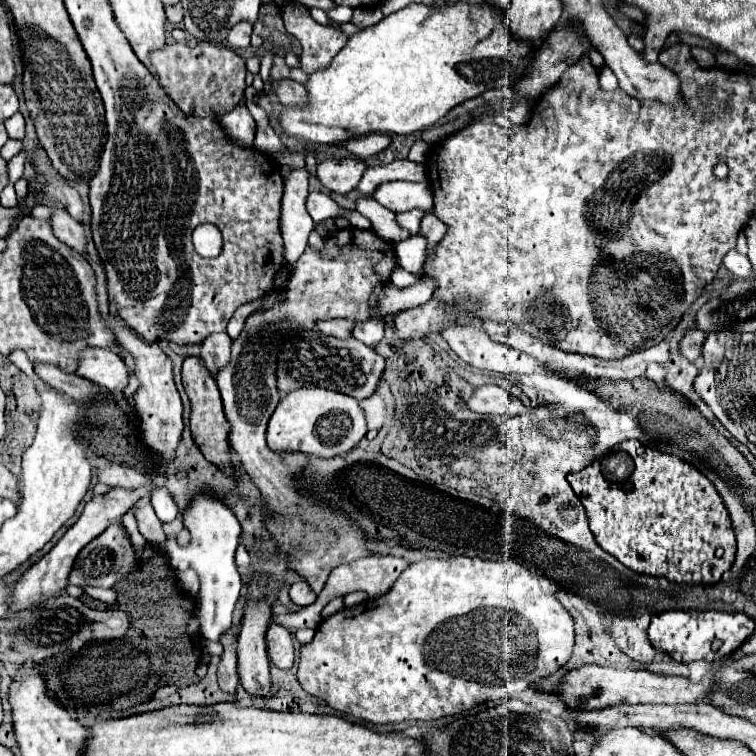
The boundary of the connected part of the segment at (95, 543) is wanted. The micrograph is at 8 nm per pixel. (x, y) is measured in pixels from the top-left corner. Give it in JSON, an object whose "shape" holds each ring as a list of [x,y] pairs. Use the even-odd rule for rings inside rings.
{"shape":[[[114,522],[98,538],[94,538],[84,550],[80,550],[68,582],[74,586],[112,588],[116,582],[120,582],[124,576],[128,576],[136,568],[136,564],[138,564],[138,558],[136,558],[136,552],[128,540],[126,528],[120,522]]]}

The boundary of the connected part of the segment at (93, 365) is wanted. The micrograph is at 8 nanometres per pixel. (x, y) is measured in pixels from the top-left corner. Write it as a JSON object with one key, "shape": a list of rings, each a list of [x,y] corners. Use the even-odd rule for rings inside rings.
{"shape":[[[84,348],[78,356],[76,374],[110,390],[122,390],[128,384],[128,370],[122,358],[106,348]]]}

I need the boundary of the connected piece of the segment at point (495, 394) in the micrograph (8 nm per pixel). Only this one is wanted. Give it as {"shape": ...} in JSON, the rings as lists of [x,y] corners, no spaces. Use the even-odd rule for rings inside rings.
{"shape":[[[480,386],[468,398],[468,408],[478,414],[506,414],[508,410],[508,392],[500,386]]]}

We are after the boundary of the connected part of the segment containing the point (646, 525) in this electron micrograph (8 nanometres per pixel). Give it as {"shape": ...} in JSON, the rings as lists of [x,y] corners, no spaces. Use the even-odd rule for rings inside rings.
{"shape":[[[628,440],[616,444],[608,454],[580,472],[568,474],[568,482],[586,508],[596,542],[624,566],[680,584],[716,584],[722,574],[730,570],[736,554],[736,538],[728,510],[714,484],[678,456],[656,452],[638,440]]]}

